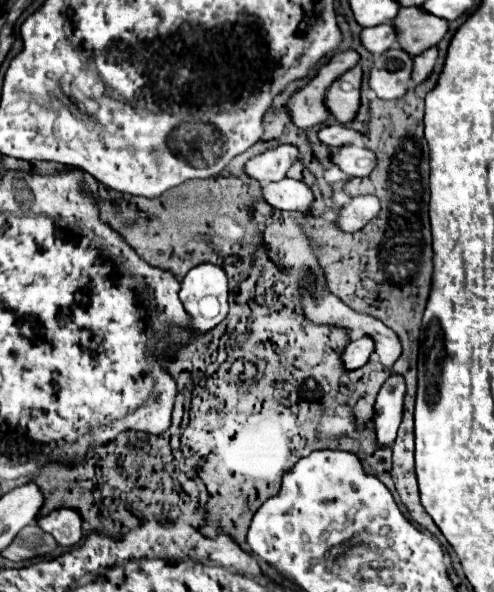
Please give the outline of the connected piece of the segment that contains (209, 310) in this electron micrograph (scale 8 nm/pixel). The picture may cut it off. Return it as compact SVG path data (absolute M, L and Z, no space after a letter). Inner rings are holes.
M214 264L194 266L182 280L180 300L190 316L184 328L190 330L192 336L202 336L204 332L210 332L212 328L216 328L216 324L220 324L228 314L228 280L224 270Z

